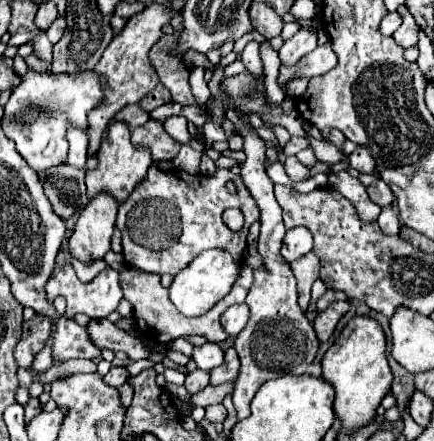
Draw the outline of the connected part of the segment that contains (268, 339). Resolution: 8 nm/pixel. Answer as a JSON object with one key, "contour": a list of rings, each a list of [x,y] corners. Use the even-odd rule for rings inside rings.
{"contour":[[[241,129],[245,137],[245,161],[241,165],[241,177],[249,187],[251,195],[257,199],[261,209],[261,235],[259,235],[259,253],[265,261],[265,271],[255,271],[255,281],[247,295],[247,307],[251,309],[249,321],[245,329],[235,337],[235,349],[241,359],[241,371],[235,381],[233,389],[233,405],[239,419],[249,417],[249,405],[257,393],[257,389],[269,381],[283,377],[285,373],[303,375],[307,365],[313,363],[315,353],[319,349],[319,339],[311,321],[305,317],[305,311],[297,305],[297,289],[295,277],[289,269],[289,263],[283,261],[279,249],[281,239],[285,235],[285,225],[281,219],[281,207],[273,195],[273,181],[267,177],[263,163],[265,163],[265,143],[251,131]]]}

